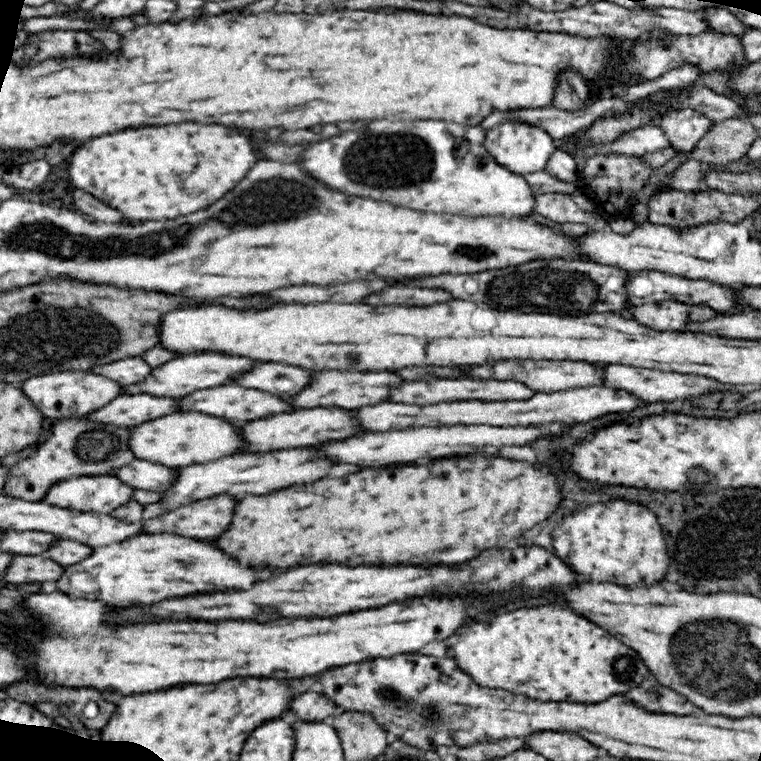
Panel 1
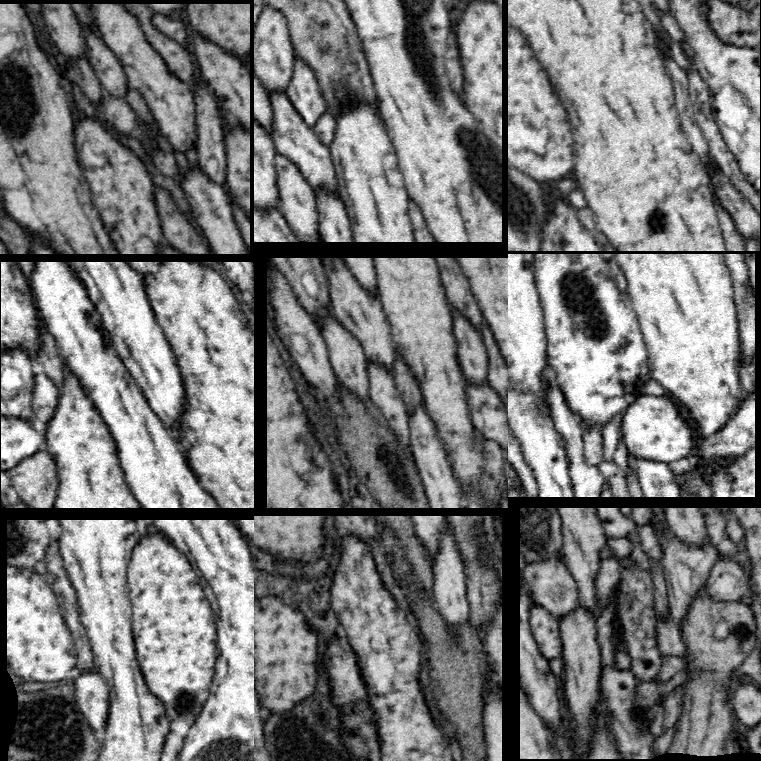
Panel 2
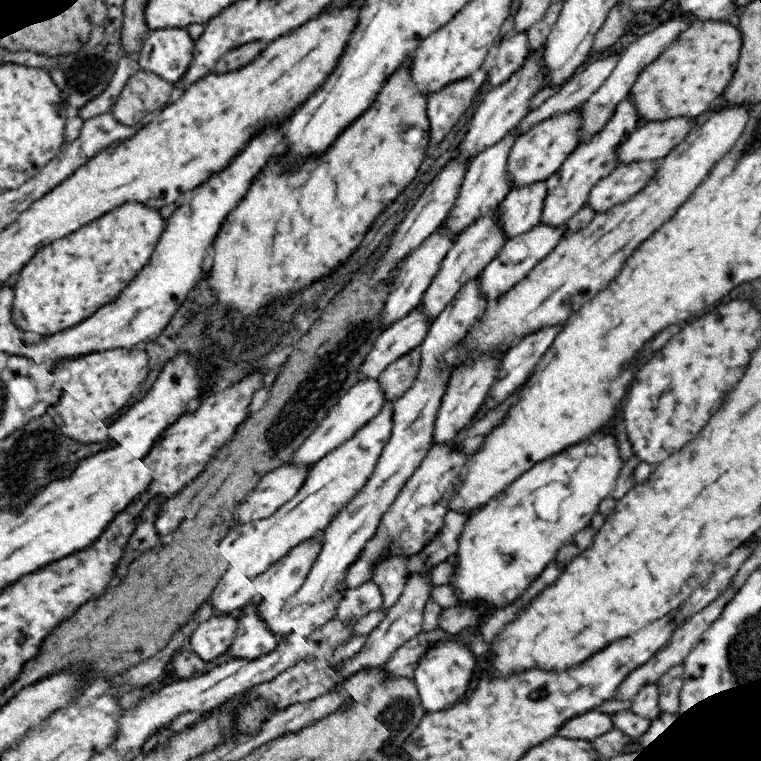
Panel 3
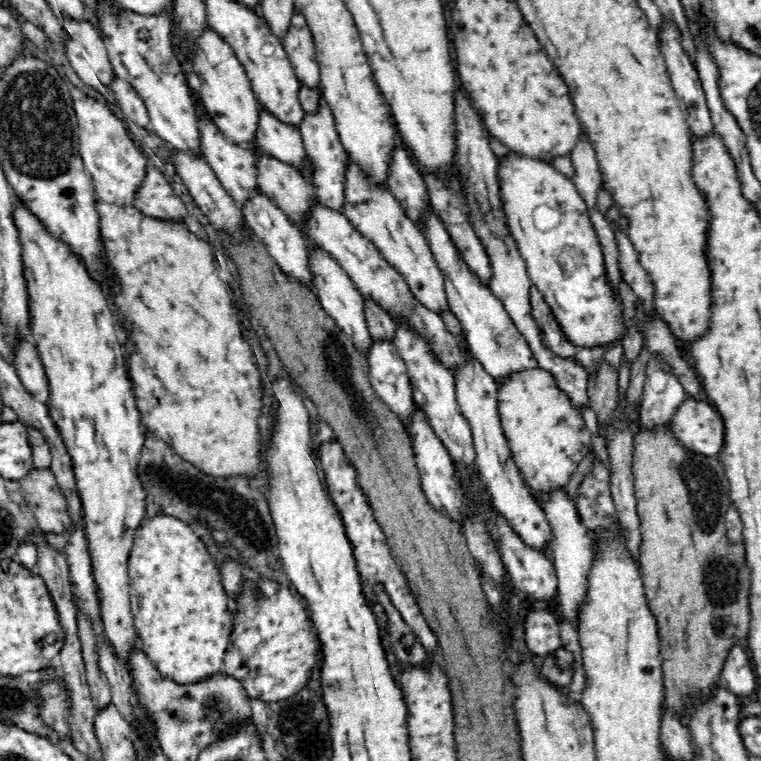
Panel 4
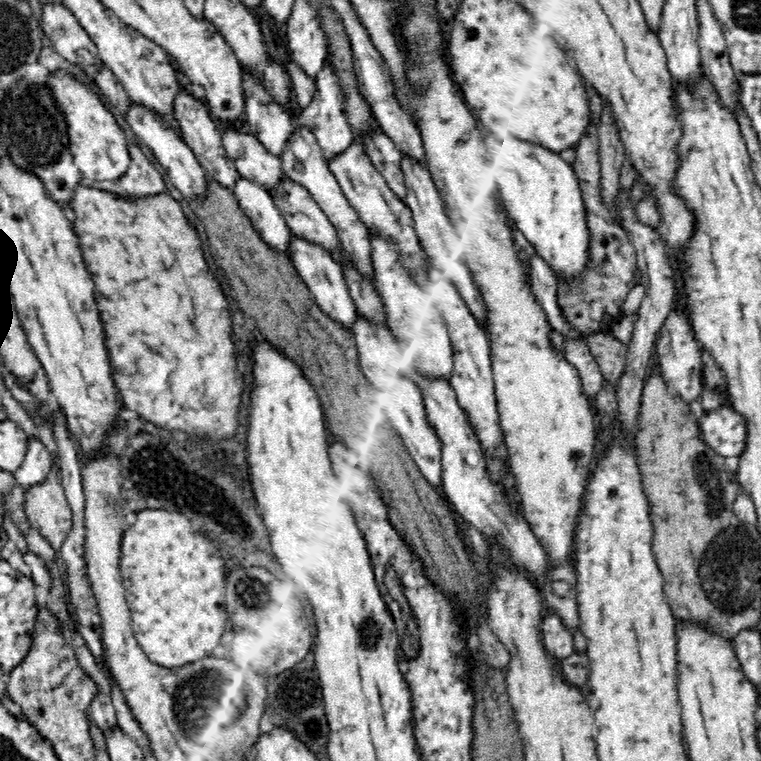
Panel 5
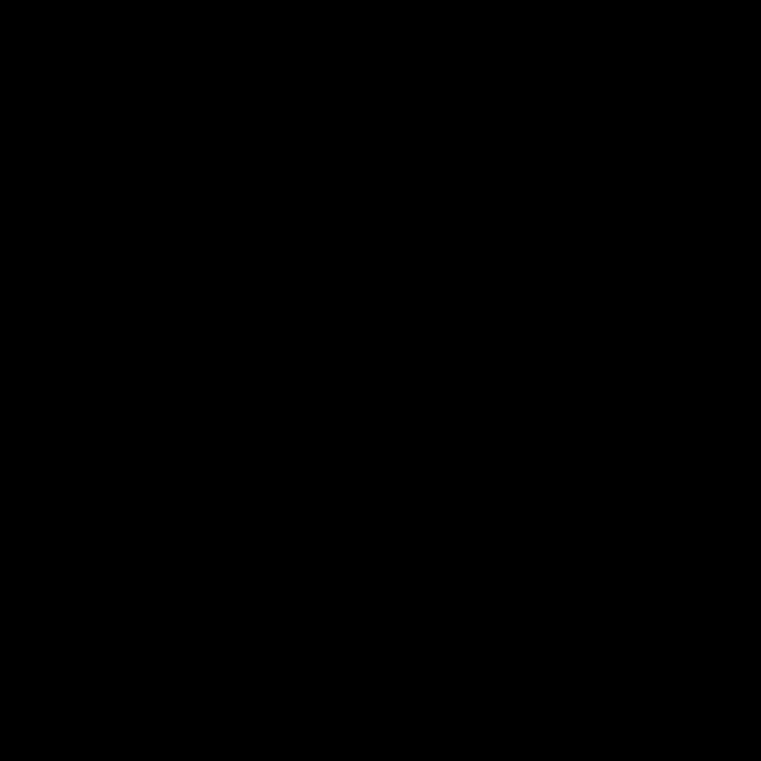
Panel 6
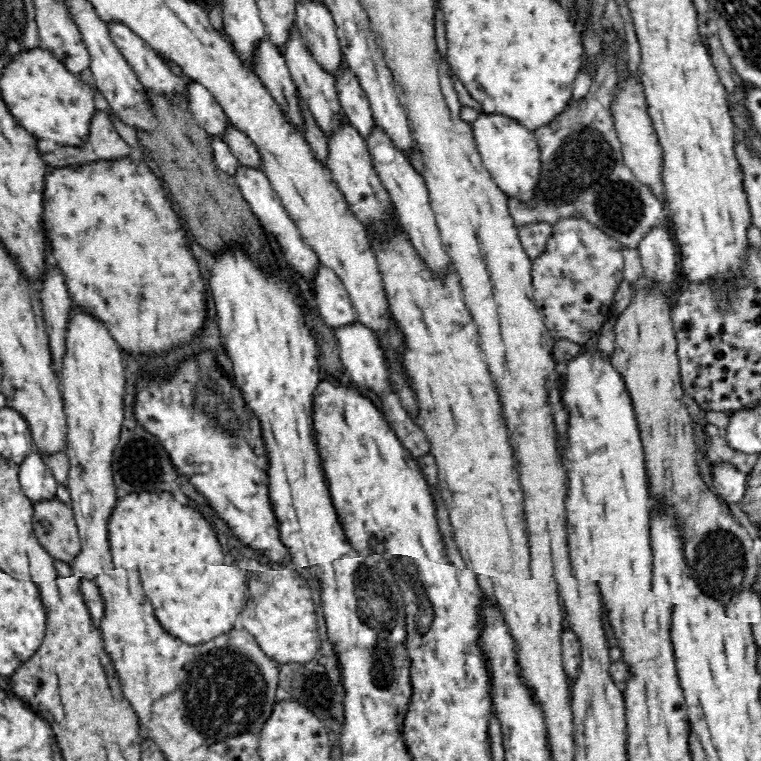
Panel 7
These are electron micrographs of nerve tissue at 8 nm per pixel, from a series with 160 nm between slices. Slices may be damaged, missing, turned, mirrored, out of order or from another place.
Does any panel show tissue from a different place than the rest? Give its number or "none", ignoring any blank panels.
none

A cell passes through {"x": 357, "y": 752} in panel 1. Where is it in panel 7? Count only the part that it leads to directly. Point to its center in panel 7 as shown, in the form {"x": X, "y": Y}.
{"x": 55, "y": 525}

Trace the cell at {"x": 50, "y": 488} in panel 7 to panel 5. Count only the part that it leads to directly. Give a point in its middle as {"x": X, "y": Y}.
{"x": 35, "y": 470}

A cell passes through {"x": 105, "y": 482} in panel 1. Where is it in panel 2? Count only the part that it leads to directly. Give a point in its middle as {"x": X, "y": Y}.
{"x": 172, "y": 101}

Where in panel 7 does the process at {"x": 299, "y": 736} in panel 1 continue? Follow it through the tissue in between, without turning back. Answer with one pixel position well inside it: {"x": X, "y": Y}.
{"x": 10, "y": 435}

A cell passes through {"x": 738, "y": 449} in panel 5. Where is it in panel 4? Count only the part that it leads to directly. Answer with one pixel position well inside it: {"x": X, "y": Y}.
{"x": 700, "y": 428}

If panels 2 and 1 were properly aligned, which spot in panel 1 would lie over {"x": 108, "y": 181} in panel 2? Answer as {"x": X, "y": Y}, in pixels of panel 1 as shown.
{"x": 108, "y": 578}

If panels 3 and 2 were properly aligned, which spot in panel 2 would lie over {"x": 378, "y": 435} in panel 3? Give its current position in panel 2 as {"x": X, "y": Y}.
{"x": 453, "y": 405}

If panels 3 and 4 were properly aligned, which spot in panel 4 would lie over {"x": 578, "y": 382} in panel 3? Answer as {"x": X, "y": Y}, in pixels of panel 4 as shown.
{"x": 468, "y": 188}

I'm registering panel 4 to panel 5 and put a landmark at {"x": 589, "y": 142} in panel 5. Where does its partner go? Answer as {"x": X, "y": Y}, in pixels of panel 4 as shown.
{"x": 582, "y": 139}

